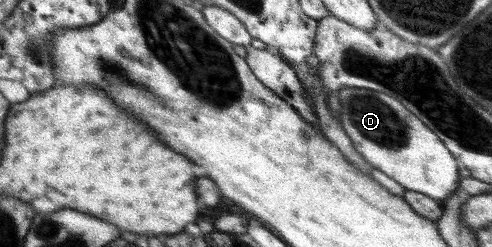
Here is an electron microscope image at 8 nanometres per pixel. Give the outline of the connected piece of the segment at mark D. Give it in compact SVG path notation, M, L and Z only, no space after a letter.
M347 87L338 90L340 124L353 142L353 147L374 167L392 177L407 190L418 191L433 199L443 201L459 189L461 176L457 159L445 147L445 144L422 121L415 117L402 103L384 93L362 87Z

